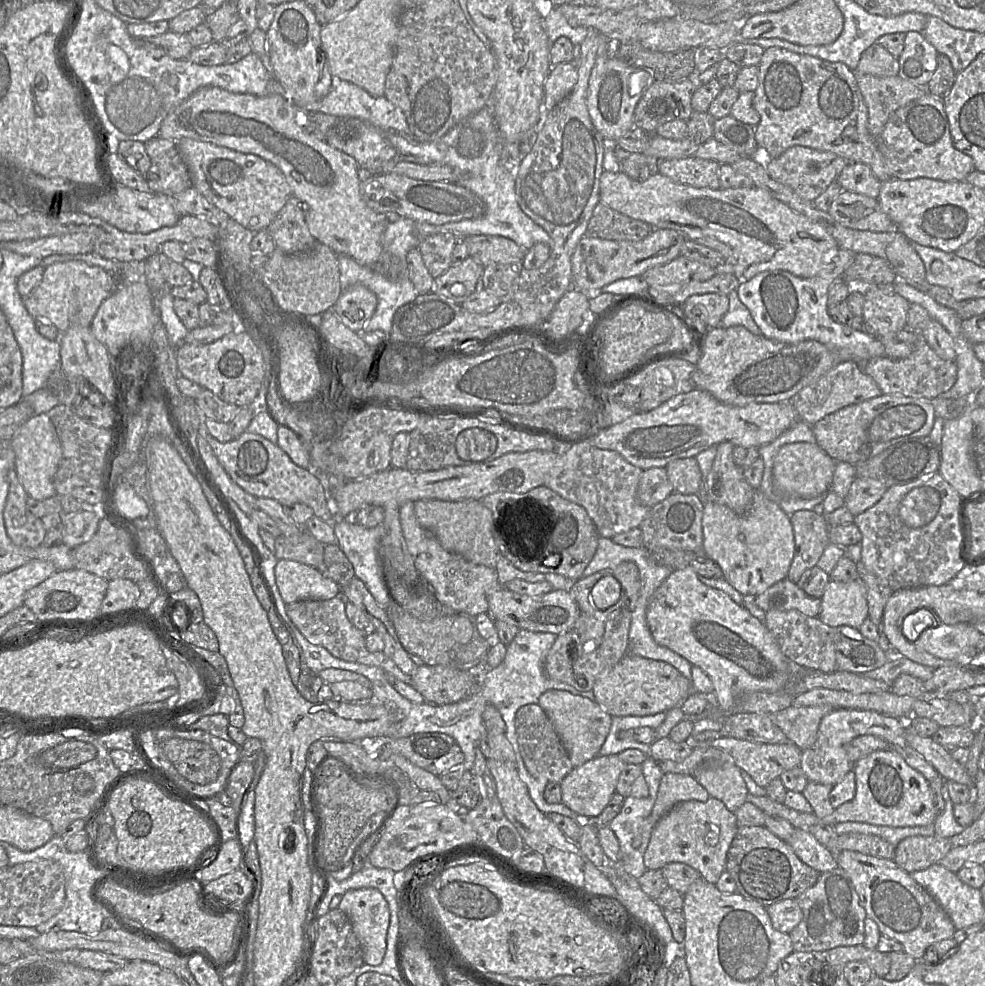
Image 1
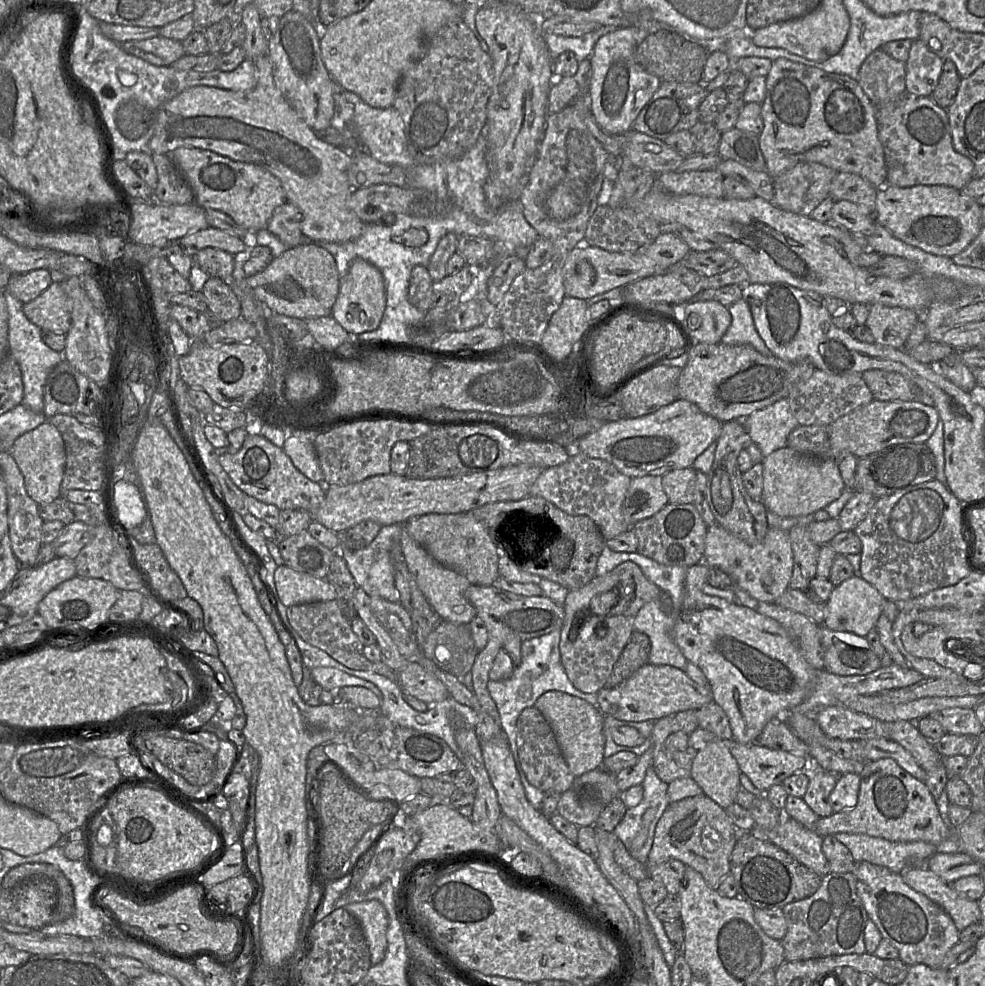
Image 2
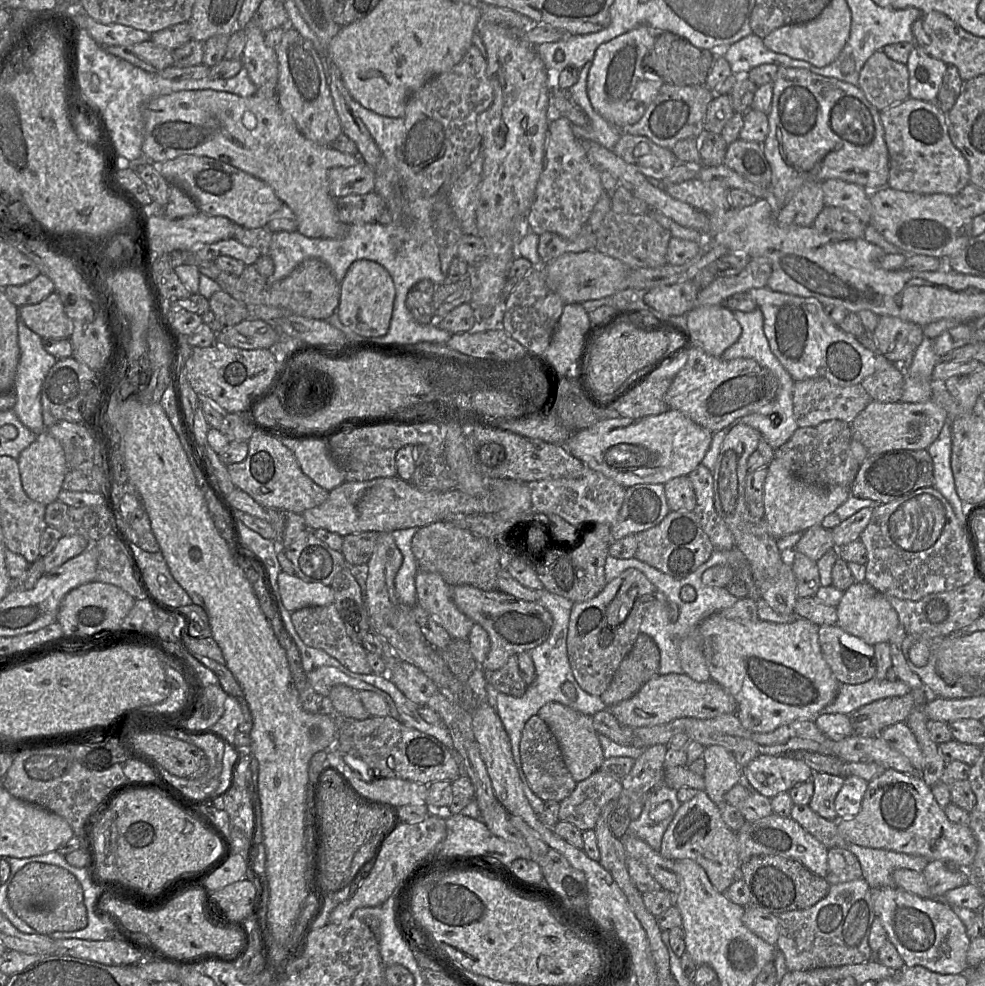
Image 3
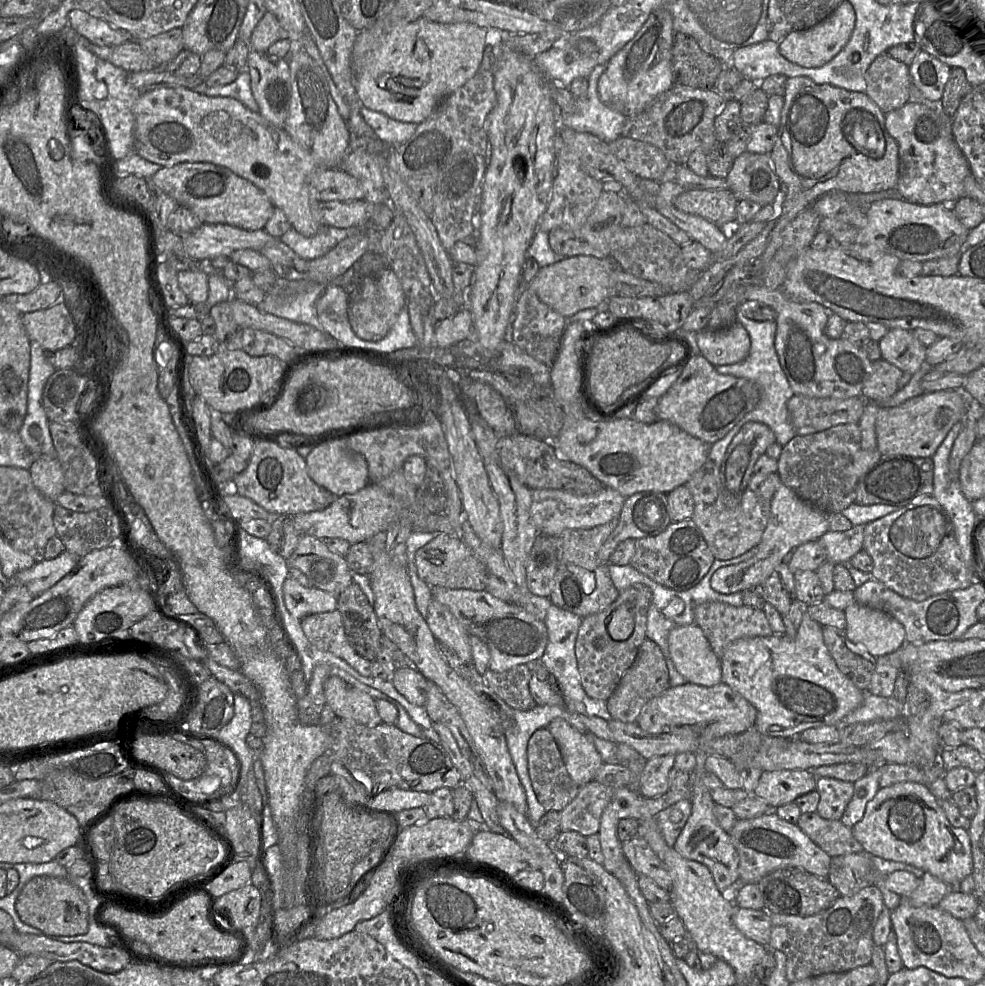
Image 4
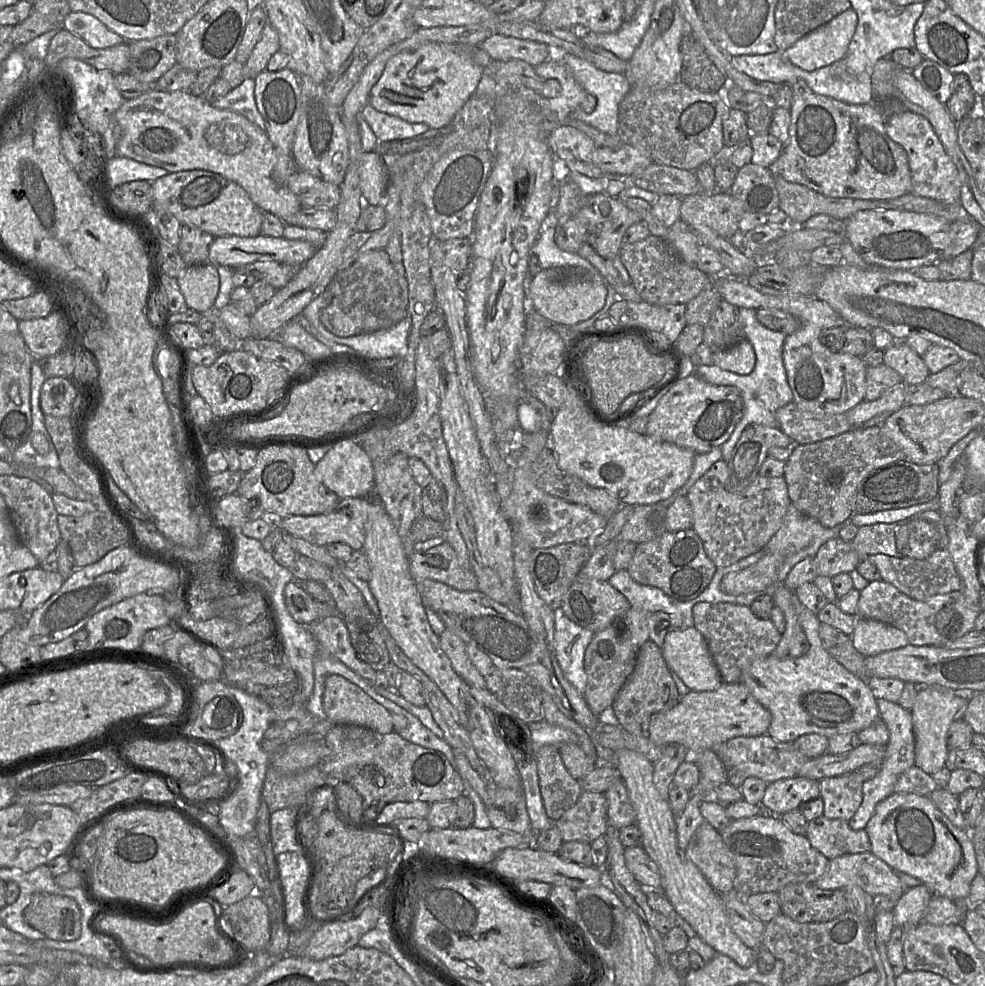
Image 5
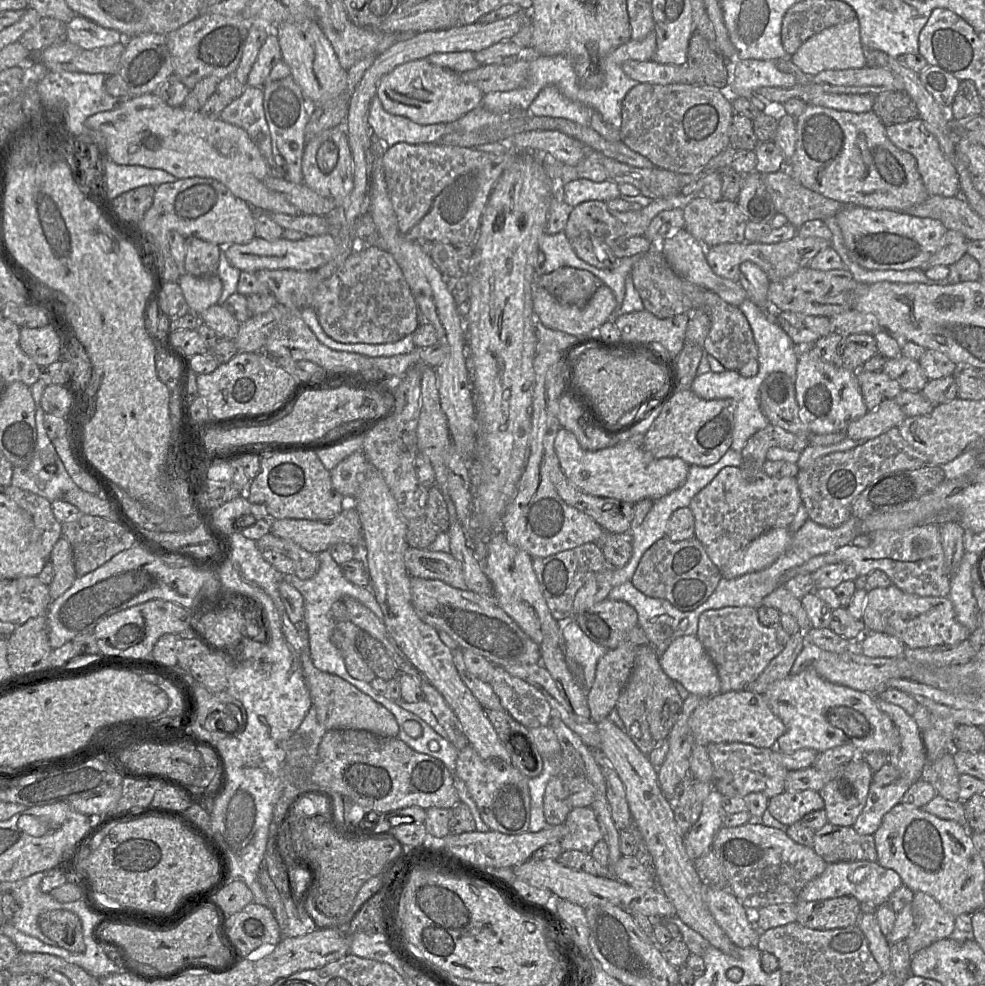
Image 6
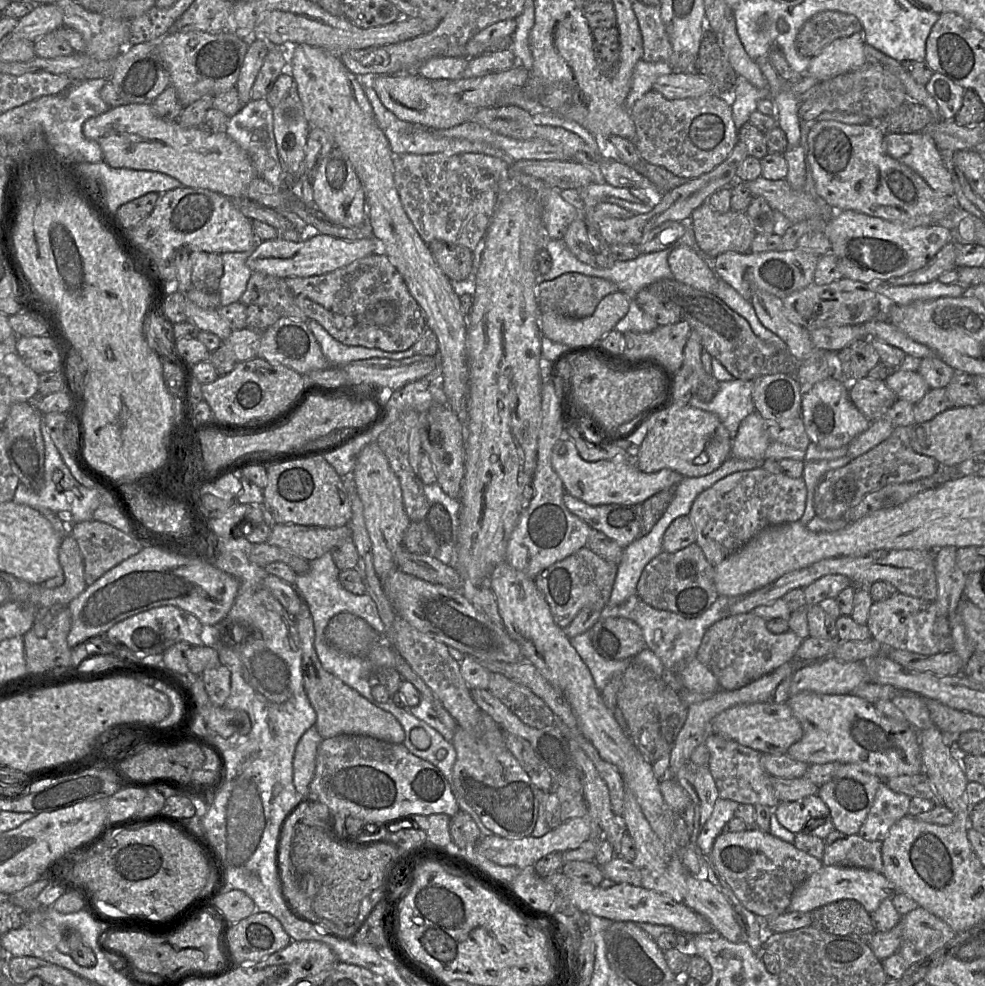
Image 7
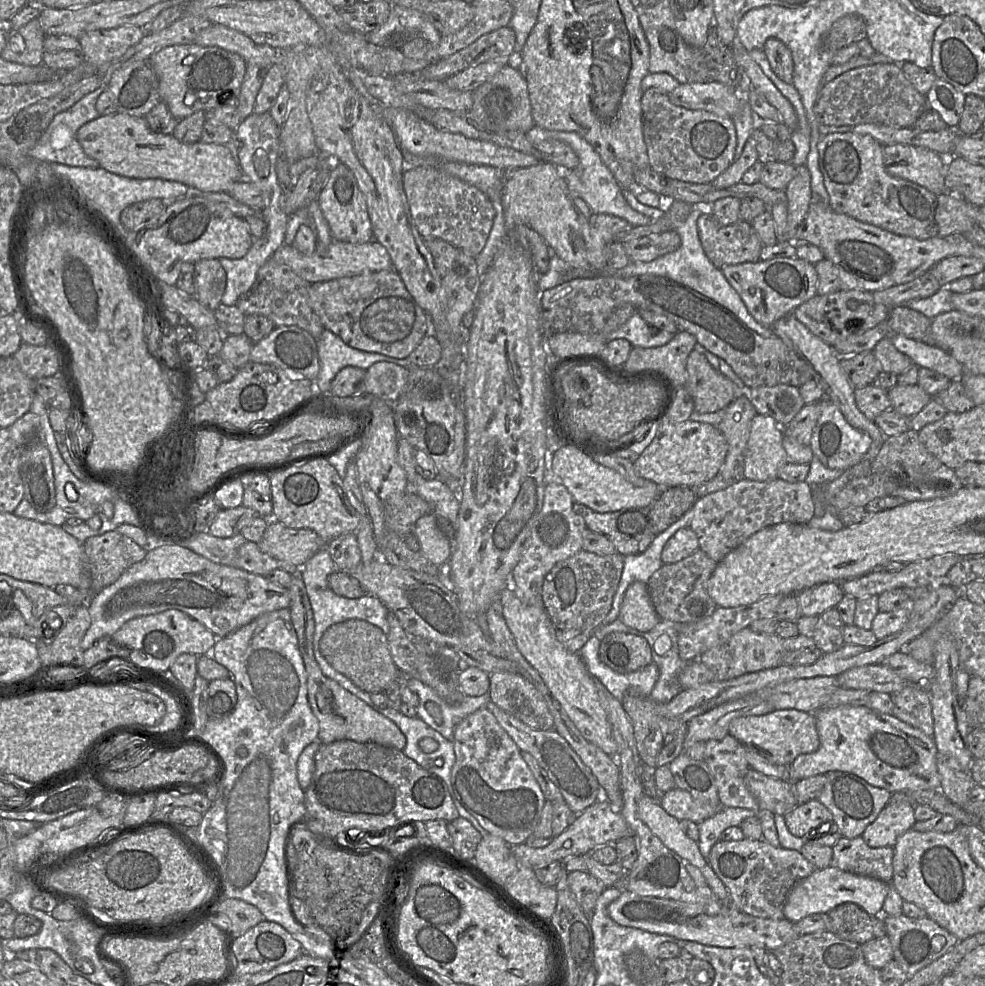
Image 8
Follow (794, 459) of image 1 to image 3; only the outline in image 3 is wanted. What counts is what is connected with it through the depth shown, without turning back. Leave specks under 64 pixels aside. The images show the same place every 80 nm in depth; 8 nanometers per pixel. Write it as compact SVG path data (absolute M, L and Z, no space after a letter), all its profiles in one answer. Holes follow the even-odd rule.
M775 457L768 462L766 468L764 521L777 541L786 535L803 533L810 527L821 524L823 519L834 513L850 495L850 489L843 486L821 486L800 479Z

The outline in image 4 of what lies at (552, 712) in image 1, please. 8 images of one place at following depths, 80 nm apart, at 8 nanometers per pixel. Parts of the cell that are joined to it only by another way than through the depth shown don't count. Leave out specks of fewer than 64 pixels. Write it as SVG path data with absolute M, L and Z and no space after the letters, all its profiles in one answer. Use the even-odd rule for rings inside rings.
M555 718L546 727L553 736L566 769L578 787L593 780L602 759L590 735L582 733L562 718Z

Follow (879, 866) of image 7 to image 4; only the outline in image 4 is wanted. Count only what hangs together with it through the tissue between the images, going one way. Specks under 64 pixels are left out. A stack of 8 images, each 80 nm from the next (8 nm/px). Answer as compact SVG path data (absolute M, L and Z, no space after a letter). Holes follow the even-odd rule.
M801 813L797 825L831 858L862 852L852 830L840 820L827 820L818 813Z

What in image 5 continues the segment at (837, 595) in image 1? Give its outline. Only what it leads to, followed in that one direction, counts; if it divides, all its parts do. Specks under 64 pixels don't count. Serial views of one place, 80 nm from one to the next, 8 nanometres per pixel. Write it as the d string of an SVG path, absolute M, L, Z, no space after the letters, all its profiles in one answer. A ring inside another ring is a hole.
M856 615L855 628L851 639L856 651L864 657L876 656L882 652L896 650L908 645L906 634L877 620Z

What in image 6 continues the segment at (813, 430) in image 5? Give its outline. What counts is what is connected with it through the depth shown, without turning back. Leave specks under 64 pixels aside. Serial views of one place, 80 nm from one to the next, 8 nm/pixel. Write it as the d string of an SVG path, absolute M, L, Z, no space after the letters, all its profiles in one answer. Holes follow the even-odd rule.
M784 373L768 375L760 386L760 406L769 423L793 434L811 436L799 416L795 384Z

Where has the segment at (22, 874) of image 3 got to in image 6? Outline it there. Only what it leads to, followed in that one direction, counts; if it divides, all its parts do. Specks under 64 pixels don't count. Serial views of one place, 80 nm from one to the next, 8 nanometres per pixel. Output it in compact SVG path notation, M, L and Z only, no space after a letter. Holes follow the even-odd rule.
M62 909L44 911L37 921L41 932L57 946L73 953L85 952L81 921L75 913Z

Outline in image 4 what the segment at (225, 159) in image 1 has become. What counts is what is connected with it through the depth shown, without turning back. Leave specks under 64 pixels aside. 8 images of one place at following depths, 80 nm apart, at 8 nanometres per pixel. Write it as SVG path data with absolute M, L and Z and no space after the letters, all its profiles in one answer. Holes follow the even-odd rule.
M183 162L161 167L151 178L157 188L172 197L177 205L191 210L204 224L227 224L248 231L263 230L275 208L250 181L212 163Z

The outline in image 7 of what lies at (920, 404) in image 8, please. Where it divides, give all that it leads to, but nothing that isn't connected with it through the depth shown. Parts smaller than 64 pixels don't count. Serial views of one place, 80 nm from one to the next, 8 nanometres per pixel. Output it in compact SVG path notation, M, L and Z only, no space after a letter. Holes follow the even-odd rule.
M893 369L885 380L888 387L895 392L898 399L918 403L929 390L929 386L918 371Z

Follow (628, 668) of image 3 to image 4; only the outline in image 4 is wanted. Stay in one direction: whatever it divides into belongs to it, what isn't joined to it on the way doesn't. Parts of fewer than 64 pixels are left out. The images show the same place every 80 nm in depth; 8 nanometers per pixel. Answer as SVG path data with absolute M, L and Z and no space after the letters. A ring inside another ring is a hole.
M646 638L639 647L635 662L623 674L617 688L605 701L606 706L613 719L635 723L643 706L670 687L671 683L665 657L660 647L654 641Z

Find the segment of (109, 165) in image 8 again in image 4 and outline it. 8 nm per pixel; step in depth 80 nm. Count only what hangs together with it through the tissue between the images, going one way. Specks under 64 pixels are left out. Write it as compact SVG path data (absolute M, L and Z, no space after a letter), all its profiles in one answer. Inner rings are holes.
M163 87L143 93L132 111L135 117L134 152L145 160L161 167L183 162L206 162L225 167L260 189L275 208L285 213L291 227L300 234L313 236L326 227L321 221L321 202L309 184L310 174L321 166L285 129L272 125L260 113L249 110L236 99L211 97L187 87Z

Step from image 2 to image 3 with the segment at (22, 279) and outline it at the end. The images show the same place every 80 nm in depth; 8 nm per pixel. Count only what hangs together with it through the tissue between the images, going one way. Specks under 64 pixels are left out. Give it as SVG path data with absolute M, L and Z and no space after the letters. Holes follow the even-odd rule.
M43 274L23 285L12 285L3 289L9 301L16 307L34 305L55 291L54 283Z

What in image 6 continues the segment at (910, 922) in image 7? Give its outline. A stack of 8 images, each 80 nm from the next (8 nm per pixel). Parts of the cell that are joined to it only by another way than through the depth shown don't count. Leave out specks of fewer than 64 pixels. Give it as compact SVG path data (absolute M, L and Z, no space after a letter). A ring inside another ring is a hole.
M914 893L912 913L915 929L906 938L910 956L939 940L951 937L955 928L955 917L930 895Z

